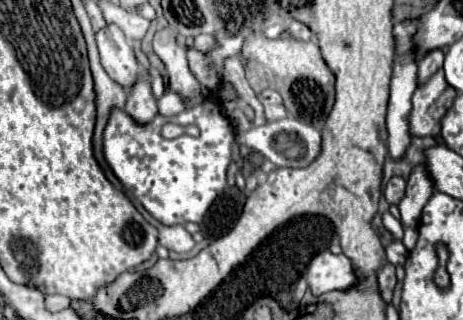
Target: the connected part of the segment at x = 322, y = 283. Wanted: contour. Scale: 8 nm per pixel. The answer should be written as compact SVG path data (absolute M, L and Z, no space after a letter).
M330 250L320 252L305 272L308 288L314 296L332 292L332 290L350 290L356 284L362 282L362 276L358 270L352 266L352 260L348 256L332 254Z

